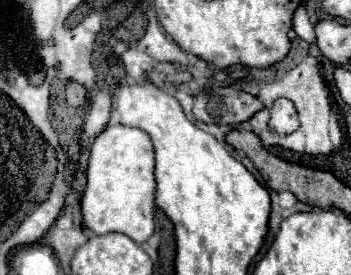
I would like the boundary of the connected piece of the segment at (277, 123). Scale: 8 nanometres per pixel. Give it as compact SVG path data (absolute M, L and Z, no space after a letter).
M277 99L271 107L271 129L275 129L281 135L287 135L299 127L297 113L291 101Z

